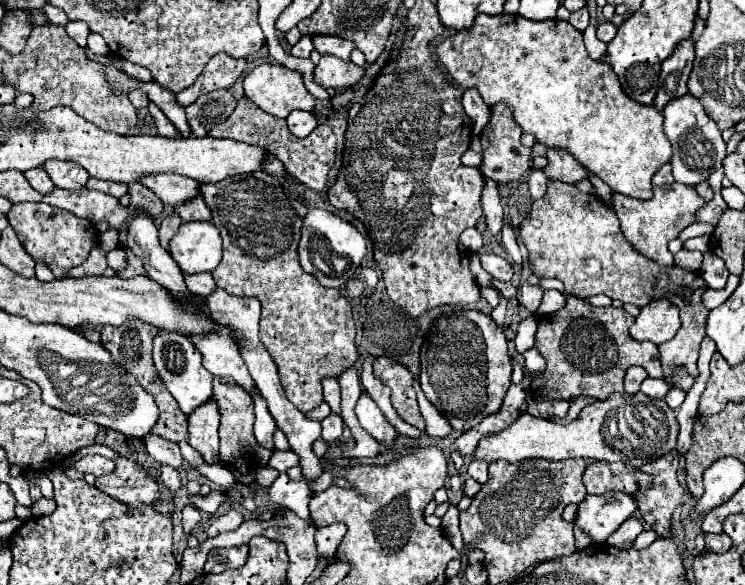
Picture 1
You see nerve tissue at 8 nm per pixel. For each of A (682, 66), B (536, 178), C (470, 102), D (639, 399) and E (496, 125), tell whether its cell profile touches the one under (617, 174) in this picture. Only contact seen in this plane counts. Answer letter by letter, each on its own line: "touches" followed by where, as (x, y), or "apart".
A: touches (656, 109)
B: apart
C: touches (480, 95)
D: apart
E: touches (511, 114)

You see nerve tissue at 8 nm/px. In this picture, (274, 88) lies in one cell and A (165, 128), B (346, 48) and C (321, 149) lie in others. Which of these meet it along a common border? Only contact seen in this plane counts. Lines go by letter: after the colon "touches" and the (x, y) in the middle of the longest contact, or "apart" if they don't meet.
A: apart
B: apart
C: touches (263, 109)

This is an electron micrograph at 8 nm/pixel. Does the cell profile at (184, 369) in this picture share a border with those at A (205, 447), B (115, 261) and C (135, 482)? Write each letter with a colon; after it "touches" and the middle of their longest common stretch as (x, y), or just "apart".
A: touches (200, 405)
B: apart
C: apart

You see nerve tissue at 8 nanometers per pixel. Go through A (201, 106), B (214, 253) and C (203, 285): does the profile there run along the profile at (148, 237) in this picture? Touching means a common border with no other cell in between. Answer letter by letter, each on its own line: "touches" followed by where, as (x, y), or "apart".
A: apart
B: touches (175, 262)
C: touches (186, 285)

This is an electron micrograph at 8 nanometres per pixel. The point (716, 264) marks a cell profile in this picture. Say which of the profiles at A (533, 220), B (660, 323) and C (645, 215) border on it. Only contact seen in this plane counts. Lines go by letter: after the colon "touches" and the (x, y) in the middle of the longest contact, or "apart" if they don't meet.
A: touches (703, 279)
B: apart
C: apart

